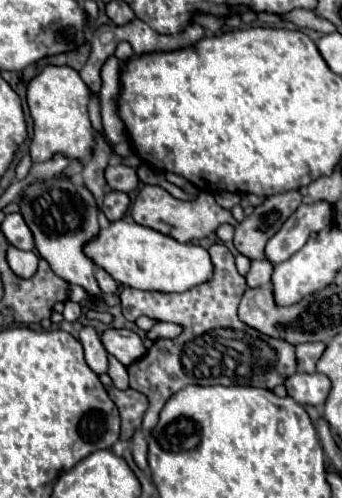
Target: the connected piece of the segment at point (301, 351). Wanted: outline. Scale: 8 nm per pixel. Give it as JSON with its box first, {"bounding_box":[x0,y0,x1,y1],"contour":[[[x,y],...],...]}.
{"bounding_box":[295,342,325,374],"contour":[[[307,342],[307,344],[297,344],[295,354],[297,354],[297,370],[313,374],[315,372],[315,362],[323,354],[325,344],[323,342]]]}

